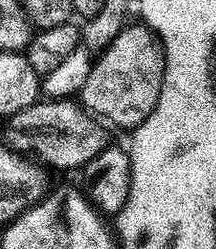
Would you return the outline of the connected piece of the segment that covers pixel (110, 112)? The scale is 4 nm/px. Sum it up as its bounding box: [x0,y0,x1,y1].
[77,21,165,128]

